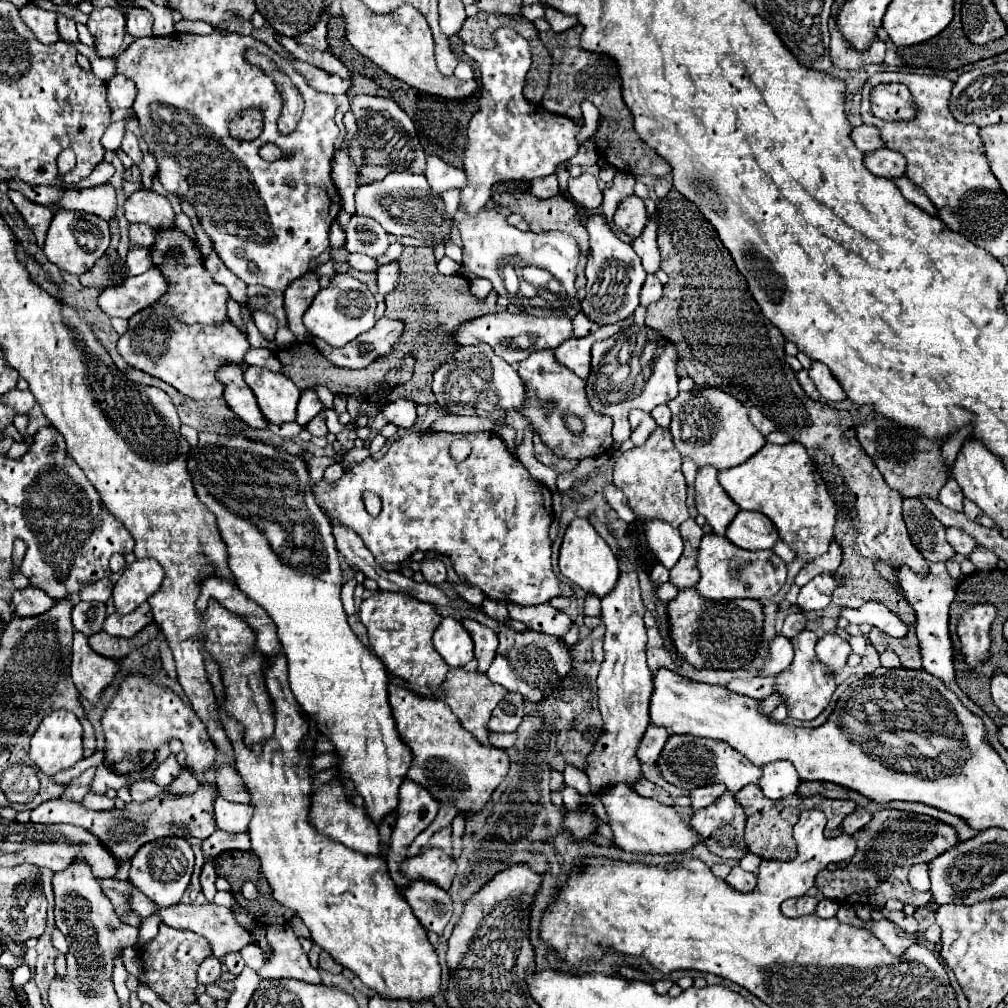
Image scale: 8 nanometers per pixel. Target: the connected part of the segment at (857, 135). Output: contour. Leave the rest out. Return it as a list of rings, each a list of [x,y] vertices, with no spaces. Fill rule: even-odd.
[[[858,126],[852,130],[852,140],[856,144],[858,150],[862,150],[864,154],[876,152],[884,146],[884,140],[880,138],[880,130],[876,126]]]

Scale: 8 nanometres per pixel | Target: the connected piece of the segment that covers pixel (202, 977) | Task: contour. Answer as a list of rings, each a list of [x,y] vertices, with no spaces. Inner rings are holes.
[[[216,956],[206,958],[206,960],[200,964],[198,972],[196,972],[198,982],[204,984],[204,986],[214,984],[214,982],[220,978],[220,974],[222,974],[222,962],[220,962]]]

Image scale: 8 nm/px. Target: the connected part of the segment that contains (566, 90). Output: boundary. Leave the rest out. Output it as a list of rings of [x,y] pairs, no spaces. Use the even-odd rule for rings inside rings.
[[[574,26],[566,32],[542,32],[540,40],[548,48],[552,56],[552,70],[550,70],[550,84],[542,98],[542,106],[554,114],[562,114],[568,118],[578,120],[580,118],[580,104],[584,100],[590,100],[598,112],[600,112],[600,126],[596,130],[596,142],[600,142],[598,154],[604,154],[604,158],[620,172],[628,172],[632,176],[664,176],[670,172],[670,166],[646,144],[638,138],[638,134],[632,128],[632,116],[626,108],[620,92],[620,76],[618,68],[612,58],[604,54],[592,54],[580,48],[580,32],[582,26]]]

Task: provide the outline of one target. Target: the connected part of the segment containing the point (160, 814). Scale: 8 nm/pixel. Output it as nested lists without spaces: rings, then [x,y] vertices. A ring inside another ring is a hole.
[[[208,780],[200,782],[198,790],[190,796],[176,796],[162,792],[142,804],[130,802],[122,810],[114,808],[110,812],[94,812],[86,810],[82,802],[72,802],[66,798],[56,798],[56,800],[46,800],[34,810],[30,810],[30,822],[34,824],[58,824],[58,822],[68,822],[76,824],[88,832],[92,832],[102,846],[110,850],[110,854],[120,862],[120,866],[128,860],[132,860],[132,854],[148,842],[154,842],[156,838],[166,838],[166,836],[178,836],[178,838],[208,838],[216,830],[216,818],[214,818],[214,800],[218,798],[218,790],[214,784]]]

